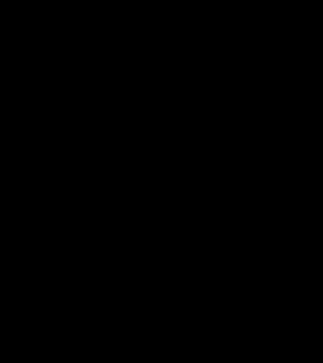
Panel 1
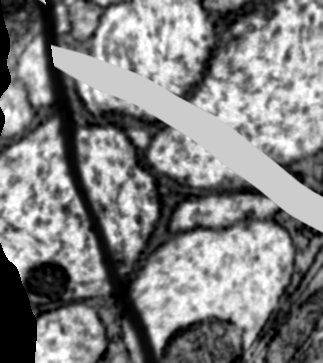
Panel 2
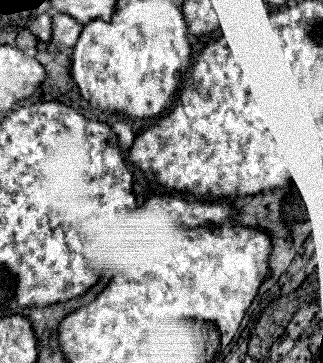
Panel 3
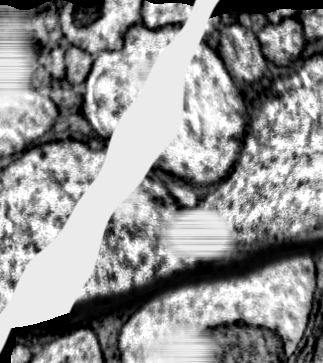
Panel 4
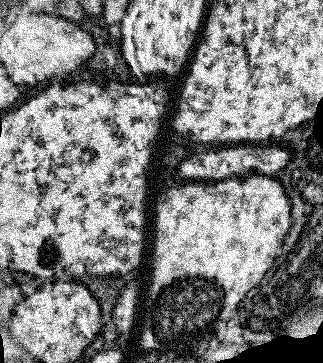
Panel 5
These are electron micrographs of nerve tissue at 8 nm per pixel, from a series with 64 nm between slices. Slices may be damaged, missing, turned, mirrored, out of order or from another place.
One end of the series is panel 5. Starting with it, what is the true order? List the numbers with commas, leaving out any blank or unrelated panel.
5, 2, 4, 3

